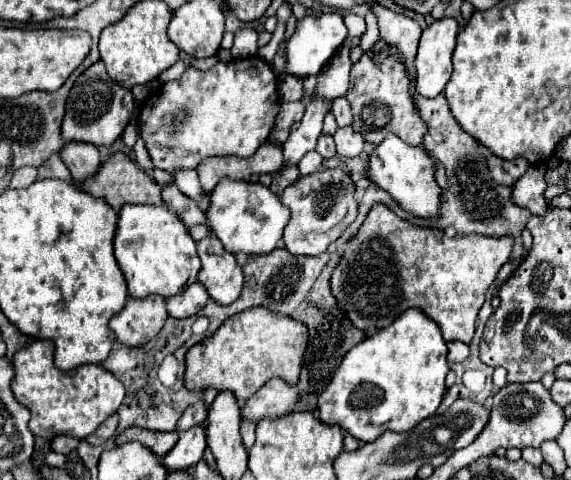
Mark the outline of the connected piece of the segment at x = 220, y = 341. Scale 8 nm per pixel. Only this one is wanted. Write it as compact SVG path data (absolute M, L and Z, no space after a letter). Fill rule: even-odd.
M266 307L246 309L226 319L226 323L214 335L188 349L184 383L190 389L230 389L242 405L248 401L248 397L254 395L254 391L258 391L258 387L262 387L272 377L282 377L288 383L296 383L306 347L306 323L286 315L278 315L274 311L268 311Z

